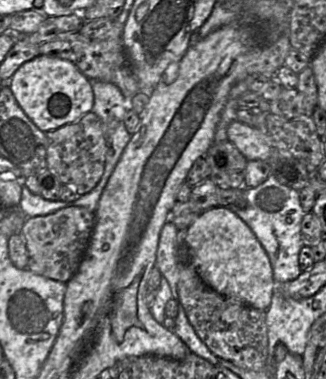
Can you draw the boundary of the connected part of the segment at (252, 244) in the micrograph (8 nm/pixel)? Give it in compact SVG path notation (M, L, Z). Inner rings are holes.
M215 206L204 210L185 230L190 262L200 278L217 293L266 311L276 287L269 257L251 228L232 210Z

